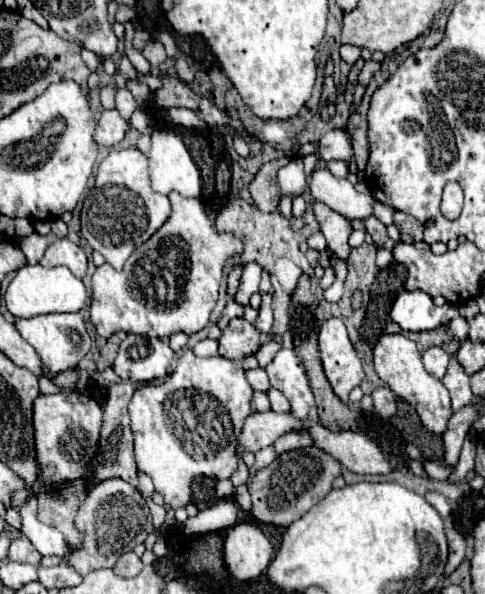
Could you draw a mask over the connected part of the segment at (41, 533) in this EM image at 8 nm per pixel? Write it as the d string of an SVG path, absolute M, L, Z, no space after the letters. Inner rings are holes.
M31 490L31 494L27 494L19 516L21 516L21 532L31 540L31 544L37 548L37 552L41 556L65 556L67 552L67 544L63 540L63 534L47 524L41 524L35 516L37 512L37 498Z

